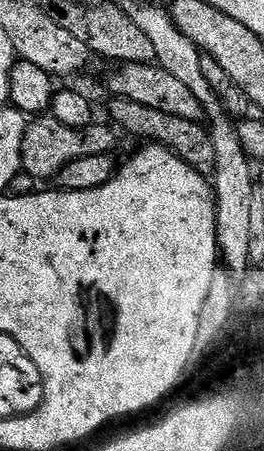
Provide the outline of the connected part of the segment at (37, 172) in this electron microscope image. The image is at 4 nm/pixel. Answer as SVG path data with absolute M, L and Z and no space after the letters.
M37 116L26 125L21 149L21 169L36 180L56 179L57 173L71 160L83 160L83 156L103 156L116 151L118 131L112 125L94 124L87 128L67 128L52 116Z

